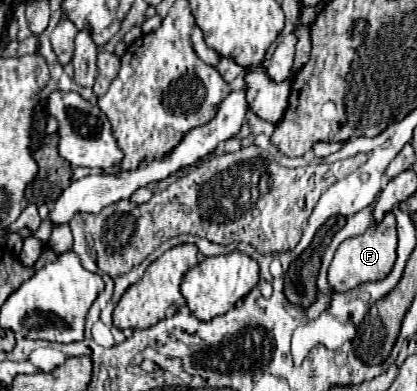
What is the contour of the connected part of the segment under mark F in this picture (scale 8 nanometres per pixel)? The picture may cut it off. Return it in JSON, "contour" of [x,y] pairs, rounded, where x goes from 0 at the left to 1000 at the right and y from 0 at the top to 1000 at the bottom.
{"contour":[[[930,542],[911,573],[892,573],[873,598],[835,609],[811,629],[801,665],[787,685],[787,726],[801,747],[830,747],[873,721],[916,716],[940,691],[945,665],[950,665],[950,563],[945,547]]]}

